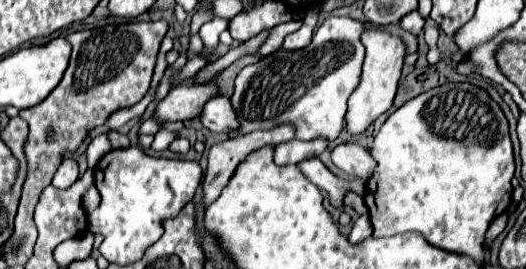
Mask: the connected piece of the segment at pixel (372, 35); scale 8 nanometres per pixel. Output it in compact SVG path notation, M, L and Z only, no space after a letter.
M365 30L361 36L367 56L363 64L363 74L359 86L353 90L349 102L347 102L347 134L349 136L359 136L363 134L383 112L387 112L393 106L393 98L397 92L397 84L401 78L401 66L405 58L405 46L397 36L391 36L381 30Z

